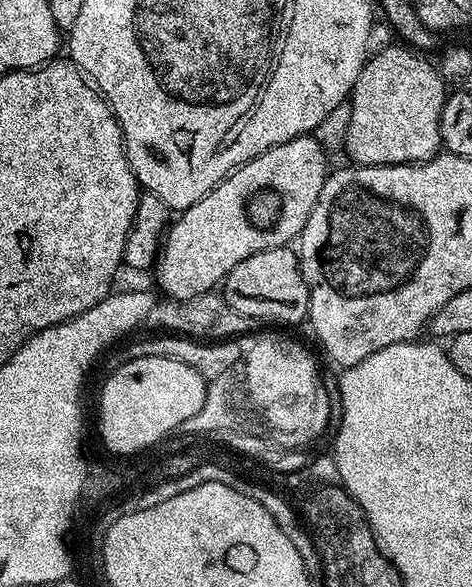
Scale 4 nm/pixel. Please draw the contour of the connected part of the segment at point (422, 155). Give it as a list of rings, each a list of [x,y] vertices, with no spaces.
[[[408,46],[396,47],[374,51],[366,59],[348,101],[351,126],[344,151],[354,165],[423,164],[442,151],[439,114],[447,95],[446,81],[424,55]]]

